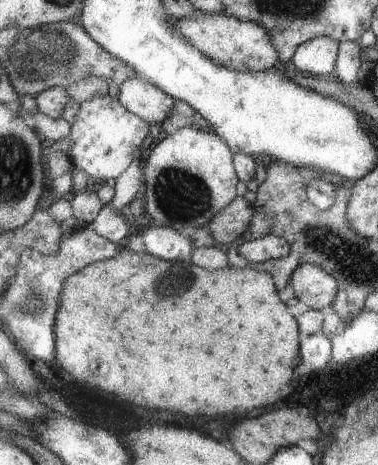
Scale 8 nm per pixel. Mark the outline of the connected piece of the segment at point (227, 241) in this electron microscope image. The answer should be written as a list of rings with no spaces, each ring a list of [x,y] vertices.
[[[237,197],[228,207],[221,209],[207,224],[219,246],[228,247],[241,241],[254,217],[254,206],[244,197]]]

